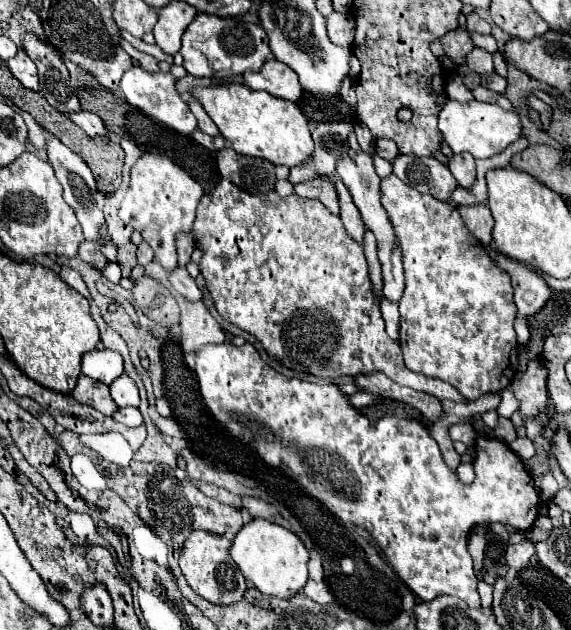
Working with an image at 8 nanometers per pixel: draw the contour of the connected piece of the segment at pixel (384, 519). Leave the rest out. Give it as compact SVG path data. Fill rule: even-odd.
M224 342L198 350L196 378L200 394L212 416L238 440L254 448L266 464L286 468L310 496L318 498L342 522L362 526L372 534L386 560L396 570L396 576L402 578L402 582L414 593L415 601L416 597L428 602L440 594L450 594L464 600L472 608L480 608L480 596L476 590L478 580L472 570L472 558L466 552L470 528L474 524L502 522L528 530L538 516L540 498L536 494L534 480L512 448L498 438L478 436L474 460L476 478L470 486L464 486L456 474L448 470L438 442L420 420L384 416L370 422L354 410L350 400L338 392L334 384L314 384L298 378L286 378L270 368L260 358L260 352L248 342L240 348Z

